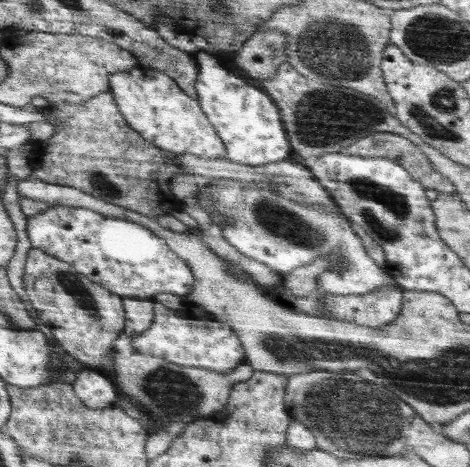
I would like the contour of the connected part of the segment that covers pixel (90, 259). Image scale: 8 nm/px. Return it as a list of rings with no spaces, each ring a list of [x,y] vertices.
[[[55,205],[43,213],[28,217],[26,226],[32,248],[42,249],[53,257],[69,262],[91,281],[97,282],[112,293],[120,294],[123,299],[125,297],[153,299],[159,293],[186,297],[193,290],[194,275],[188,262],[169,248],[164,238],[157,236],[152,230],[137,222],[107,217],[92,209]]]

